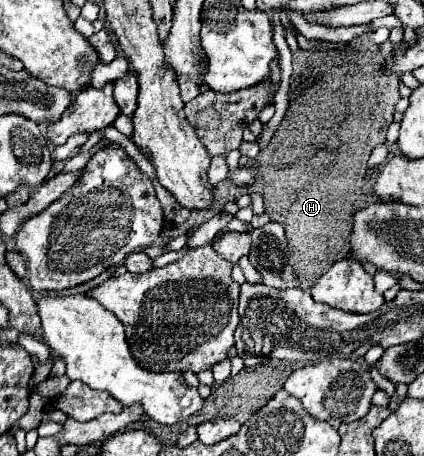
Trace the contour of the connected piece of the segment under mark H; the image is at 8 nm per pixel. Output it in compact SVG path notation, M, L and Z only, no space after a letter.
M357 37L353 43L347 43L345 49L335 47L335 53L341 57L341 63L333 65L333 71L327 73L329 77L323 77L319 83L307 87L289 101L281 127L273 133L267 149L251 161L251 165L259 167L257 183L251 189L263 197L267 215L285 229L291 251L289 259L303 291L309 291L319 275L325 273L337 259L349 255L355 211L379 201L371 195L371 185L365 181L367 159L373 147L385 143L385 131L393 123L395 105L401 99L399 75L383 71L387 57L381 55L379 45L369 37Z

